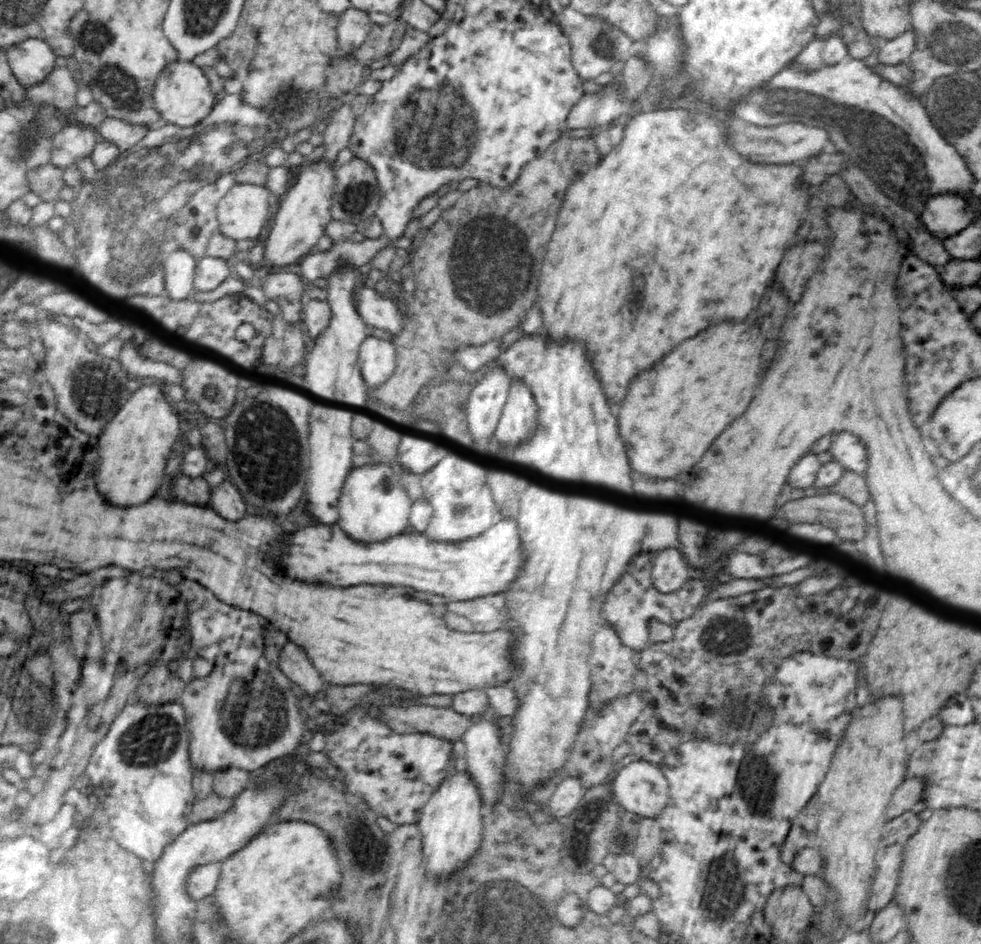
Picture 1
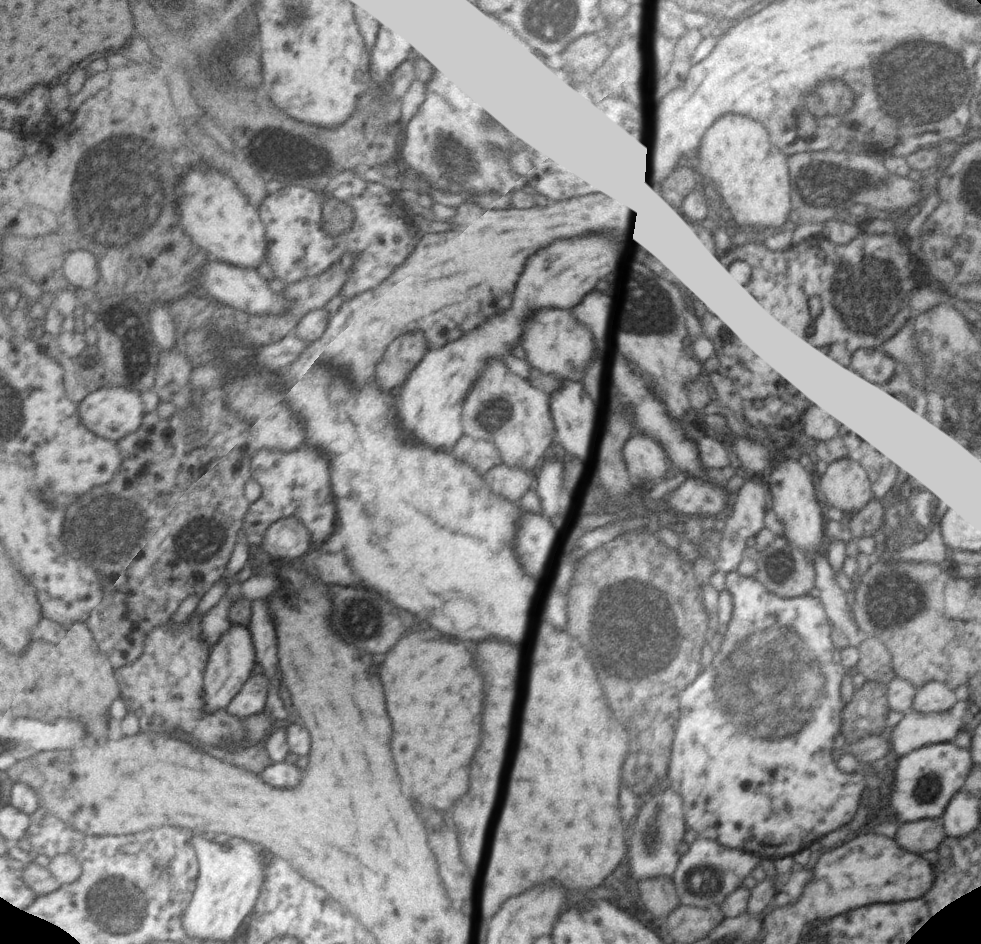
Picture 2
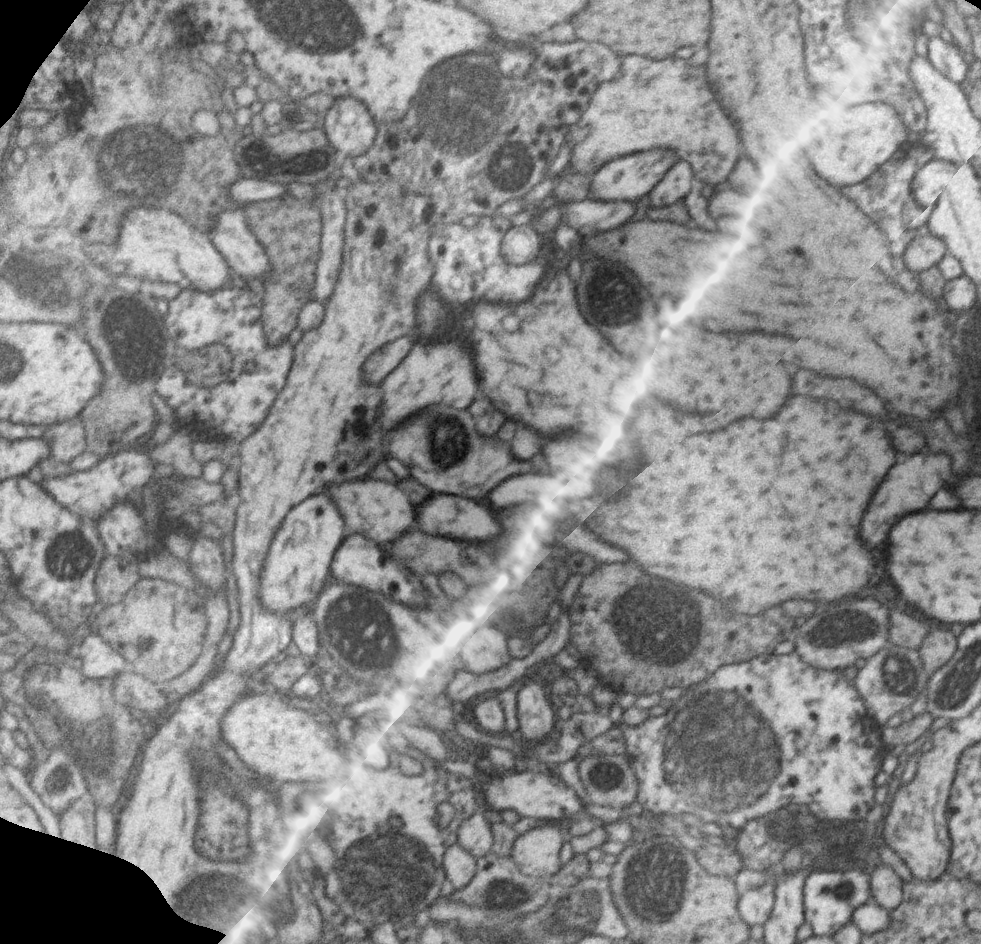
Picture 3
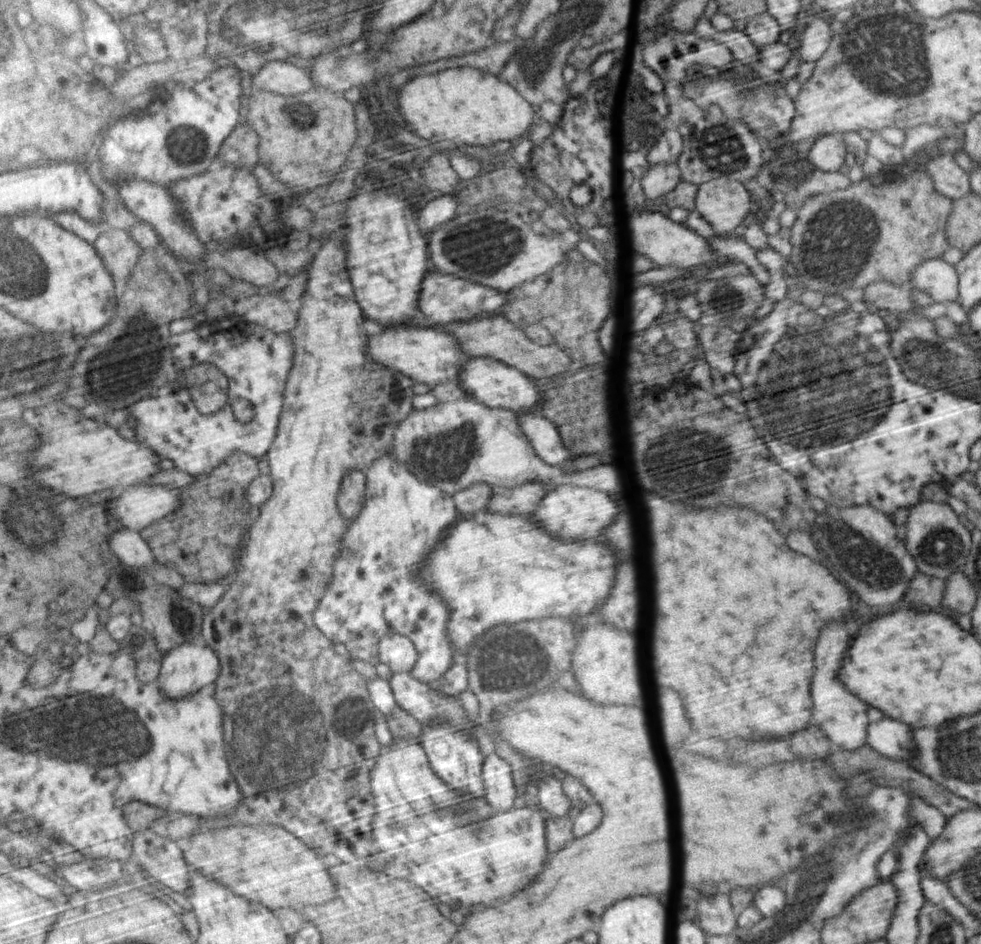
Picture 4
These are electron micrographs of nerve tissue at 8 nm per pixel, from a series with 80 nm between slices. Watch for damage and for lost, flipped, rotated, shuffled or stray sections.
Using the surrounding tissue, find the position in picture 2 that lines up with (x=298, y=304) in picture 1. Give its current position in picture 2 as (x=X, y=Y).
(x=740, y=454)

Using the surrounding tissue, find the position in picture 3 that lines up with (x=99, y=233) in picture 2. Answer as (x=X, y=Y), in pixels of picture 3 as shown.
(x=173, y=140)

